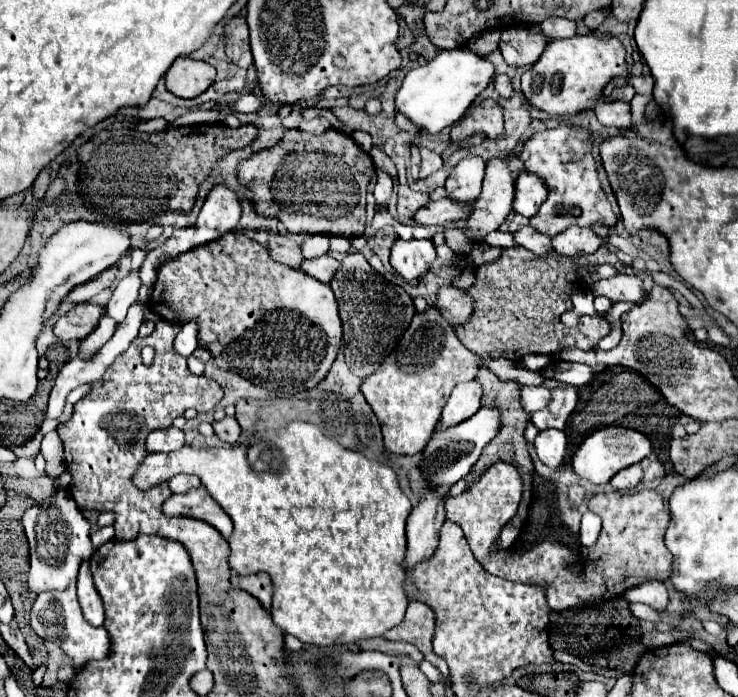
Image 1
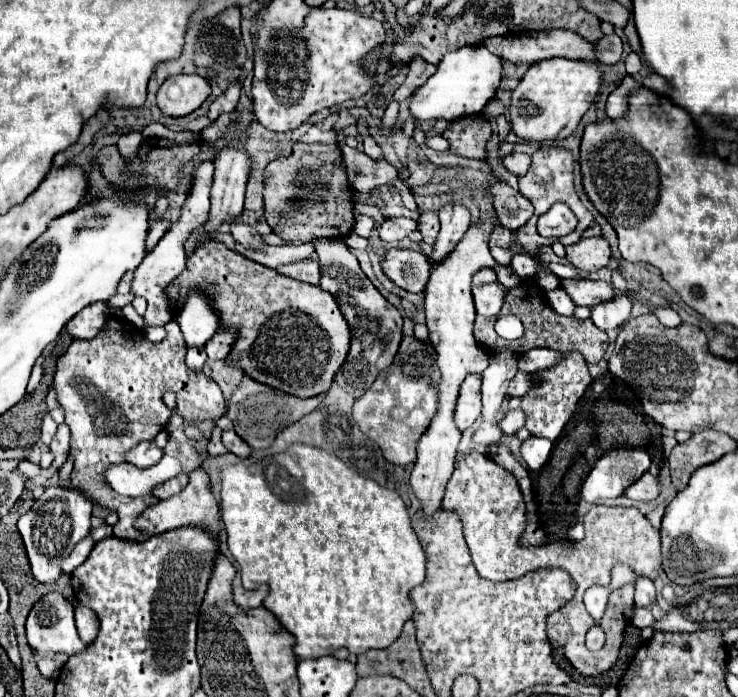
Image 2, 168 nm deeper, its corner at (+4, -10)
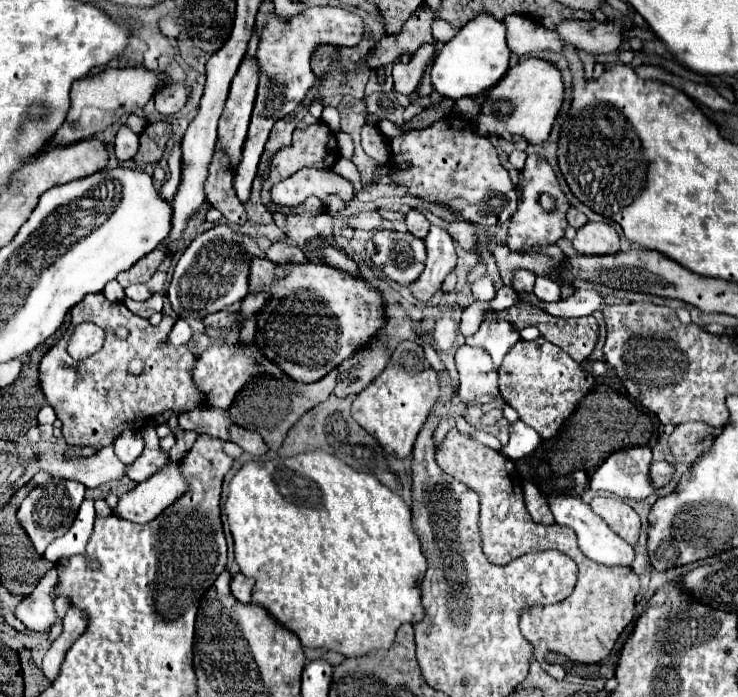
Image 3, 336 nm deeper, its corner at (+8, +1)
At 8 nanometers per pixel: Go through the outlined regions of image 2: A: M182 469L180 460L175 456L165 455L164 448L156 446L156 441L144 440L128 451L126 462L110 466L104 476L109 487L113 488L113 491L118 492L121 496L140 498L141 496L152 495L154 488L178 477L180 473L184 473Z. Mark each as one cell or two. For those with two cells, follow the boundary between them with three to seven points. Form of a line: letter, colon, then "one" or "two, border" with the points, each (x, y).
A: two, border (165, 455), (149, 467), (138, 467), (126, 462)

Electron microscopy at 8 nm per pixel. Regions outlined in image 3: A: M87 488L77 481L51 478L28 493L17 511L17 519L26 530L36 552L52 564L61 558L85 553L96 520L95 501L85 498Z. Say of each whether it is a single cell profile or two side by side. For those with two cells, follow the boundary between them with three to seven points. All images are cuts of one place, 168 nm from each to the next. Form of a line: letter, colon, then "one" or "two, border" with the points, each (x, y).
A: two, border (84, 497), (72, 524), (65, 533), (55, 538), (44, 549), (43, 554)

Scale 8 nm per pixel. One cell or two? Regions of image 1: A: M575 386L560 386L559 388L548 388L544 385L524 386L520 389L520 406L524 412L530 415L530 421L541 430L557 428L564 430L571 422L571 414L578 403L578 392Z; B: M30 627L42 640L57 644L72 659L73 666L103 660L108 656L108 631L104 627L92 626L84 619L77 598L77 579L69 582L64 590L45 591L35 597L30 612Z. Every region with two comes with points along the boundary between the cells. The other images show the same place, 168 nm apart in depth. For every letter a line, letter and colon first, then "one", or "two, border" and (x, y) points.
A: two, border (550, 389), (546, 405), (530, 415)
B: one

